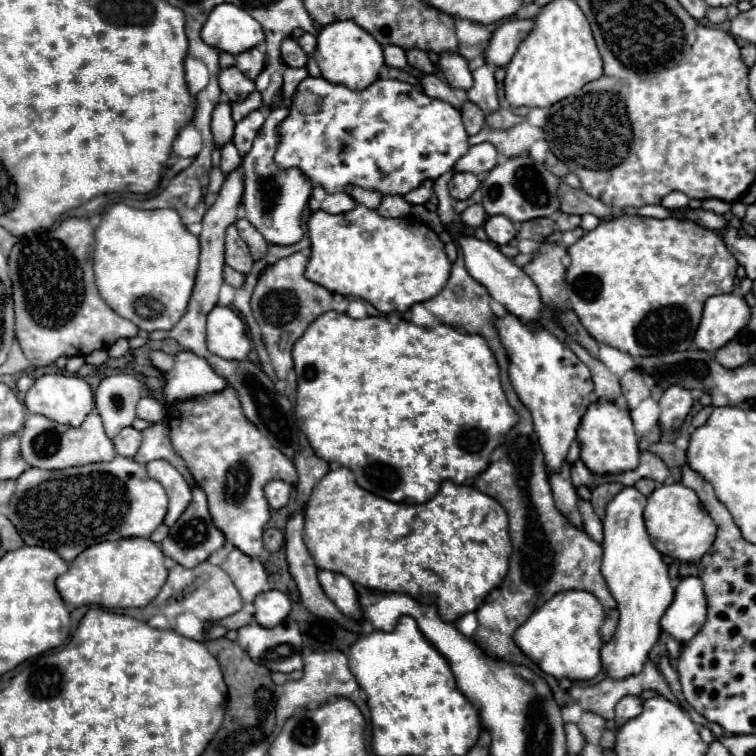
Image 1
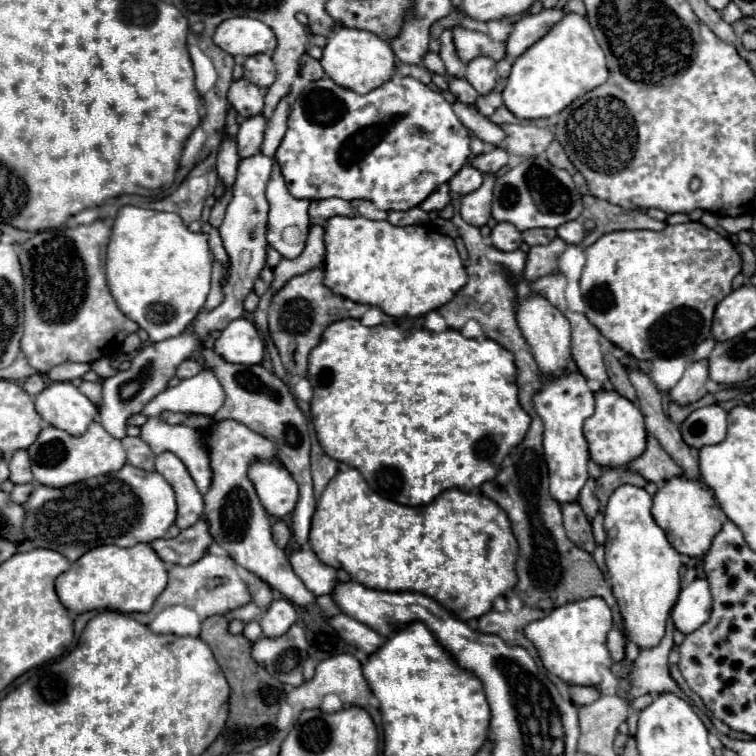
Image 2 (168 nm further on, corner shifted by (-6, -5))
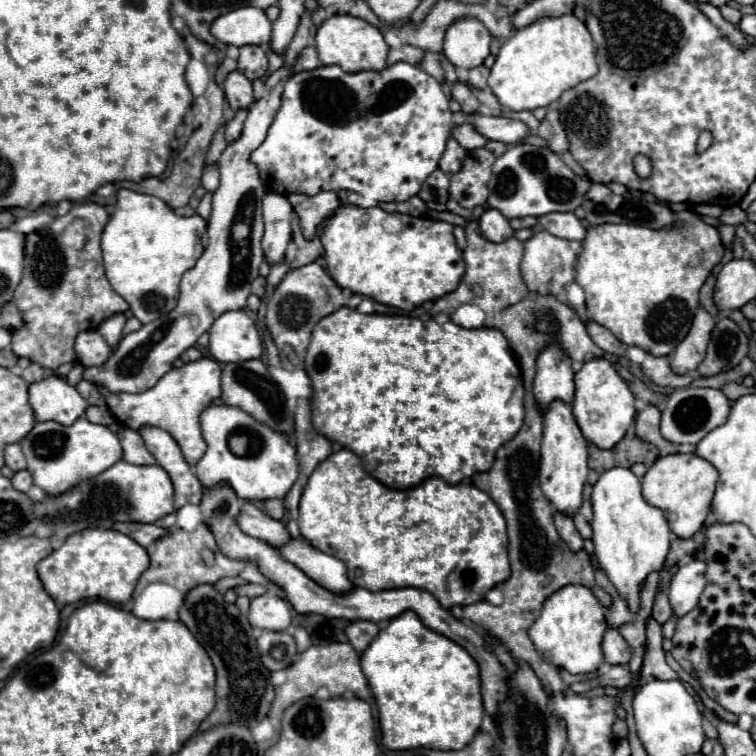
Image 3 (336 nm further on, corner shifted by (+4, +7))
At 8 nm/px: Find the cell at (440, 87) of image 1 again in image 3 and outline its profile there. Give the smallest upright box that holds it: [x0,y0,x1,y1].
[468,112,530,144]

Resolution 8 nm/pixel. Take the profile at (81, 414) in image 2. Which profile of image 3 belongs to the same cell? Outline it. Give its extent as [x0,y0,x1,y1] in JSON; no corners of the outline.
[30,376,88,426]

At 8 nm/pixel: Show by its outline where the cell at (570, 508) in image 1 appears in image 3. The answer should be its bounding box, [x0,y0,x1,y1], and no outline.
[554,512,584,552]

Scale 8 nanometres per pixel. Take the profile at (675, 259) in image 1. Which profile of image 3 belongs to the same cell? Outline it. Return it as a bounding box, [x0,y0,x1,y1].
[576,210,722,356]

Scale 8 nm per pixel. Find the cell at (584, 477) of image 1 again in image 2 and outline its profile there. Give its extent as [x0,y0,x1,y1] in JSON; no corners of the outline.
[578,478,598,520]

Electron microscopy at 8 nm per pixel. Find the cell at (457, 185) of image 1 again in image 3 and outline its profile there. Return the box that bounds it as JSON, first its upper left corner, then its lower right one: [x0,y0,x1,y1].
[440,138,466,174]

